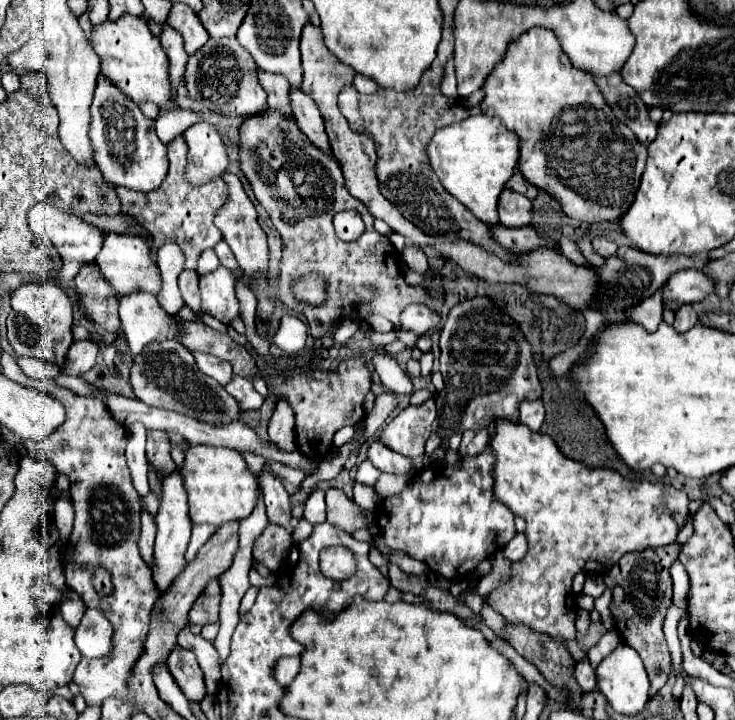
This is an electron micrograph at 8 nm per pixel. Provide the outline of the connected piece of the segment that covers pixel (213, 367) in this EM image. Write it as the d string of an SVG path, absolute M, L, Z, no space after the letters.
M196 352L194 358L196 358L196 366L200 368L200 372L214 378L220 386L226 386L228 380L232 380L234 374L232 374L232 366L228 362L220 362L216 356L200 354L200 352Z

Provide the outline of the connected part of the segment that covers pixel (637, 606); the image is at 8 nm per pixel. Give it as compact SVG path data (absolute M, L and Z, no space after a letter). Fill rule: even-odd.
M668 544L662 548L648 548L644 552L630 552L620 558L618 564L614 564L604 574L604 584L612 590L614 586L622 586L624 590L624 602L622 604L610 604L610 612L614 618L614 626L622 638L622 642L630 648L634 648L650 676L650 698L656 696L656 692L666 684L670 676L670 652L666 646L666 638L662 632L662 622L666 616L668 606L672 604L672 578L670 578L670 566L678 558L680 546ZM660 666L660 672L654 672L654 668Z

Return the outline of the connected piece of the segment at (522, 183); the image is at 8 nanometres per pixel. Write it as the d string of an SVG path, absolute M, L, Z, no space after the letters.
M514 170L514 176L512 176L512 178L510 178L510 182L508 182L508 190L524 194L524 192L528 190L528 186L530 186L530 184L524 180L524 176L520 174L520 170Z

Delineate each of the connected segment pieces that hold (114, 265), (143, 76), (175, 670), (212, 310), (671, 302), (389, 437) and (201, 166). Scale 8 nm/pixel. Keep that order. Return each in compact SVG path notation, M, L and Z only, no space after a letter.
M110 234L104 240L104 246L100 250L100 254L96 256L96 264L102 270L104 278L112 284L114 292L119 296L126 296L132 294L136 290L140 292L150 292L150 294L158 294L162 280L160 280L160 272L156 266L152 266L150 262L150 246L144 240L142 234L126 234L126 236L116 236Z
M122 16L118 22L106 20L94 26L92 48L102 60L102 74L110 78L136 104L152 102L158 106L172 106L174 96L168 78L168 56L160 40L150 32L148 22L140 16Z
M176 646L172 650L174 658L168 658L168 670L172 672L172 678L184 692L184 696L190 702L200 704L206 696L206 684L204 684L204 674L200 672L200 666L196 662L196 656L190 650L184 650Z
M222 266L212 274L200 276L202 312L208 312L220 322L230 324L232 318L240 314L238 300L234 296L234 284L234 274Z
M682 270L668 278L668 282L662 288L662 302L676 312L682 304L694 304L702 302L708 294L714 292L712 280L700 270Z
M428 398L422 406L408 406L384 426L380 442L406 458L418 458L424 454L424 444L432 434L434 418L434 398Z
M198 122L184 132L188 144L188 164L184 176L190 184L208 184L228 170L226 144L208 122Z

